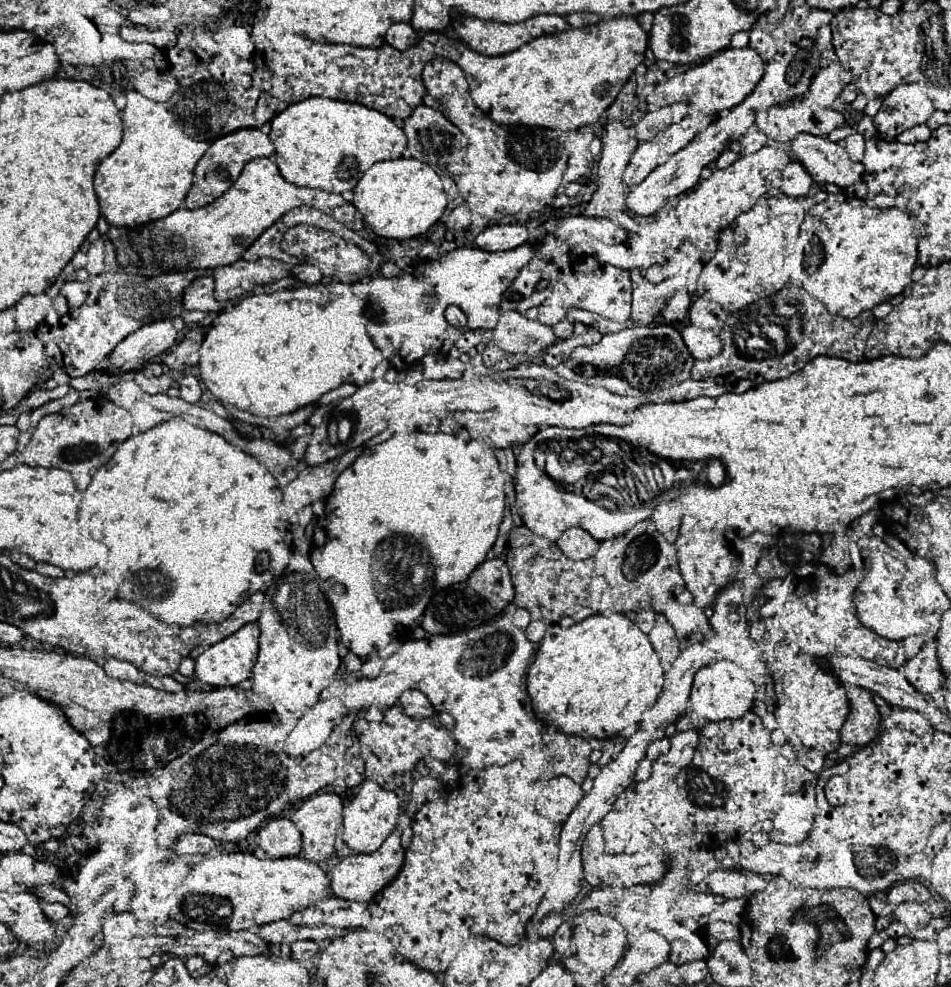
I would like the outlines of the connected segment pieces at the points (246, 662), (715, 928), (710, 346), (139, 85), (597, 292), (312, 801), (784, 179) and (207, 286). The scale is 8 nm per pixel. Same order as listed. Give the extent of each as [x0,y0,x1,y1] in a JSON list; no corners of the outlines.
[[195,622,259,686],[707,922,739,940],[681,324,721,360],[133,68,175,102],[537,266,631,326],[289,792,344,863],[781,164,813,196],[182,276,223,311]]

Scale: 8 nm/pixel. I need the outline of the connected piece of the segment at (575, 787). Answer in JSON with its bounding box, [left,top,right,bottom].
[537,776,585,822]

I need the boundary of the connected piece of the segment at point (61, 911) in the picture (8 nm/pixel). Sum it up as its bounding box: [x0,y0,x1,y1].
[41,902,69,922]

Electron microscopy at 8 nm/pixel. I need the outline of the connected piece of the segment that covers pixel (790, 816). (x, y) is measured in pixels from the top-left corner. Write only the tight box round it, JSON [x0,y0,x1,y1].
[769,788,815,844]

